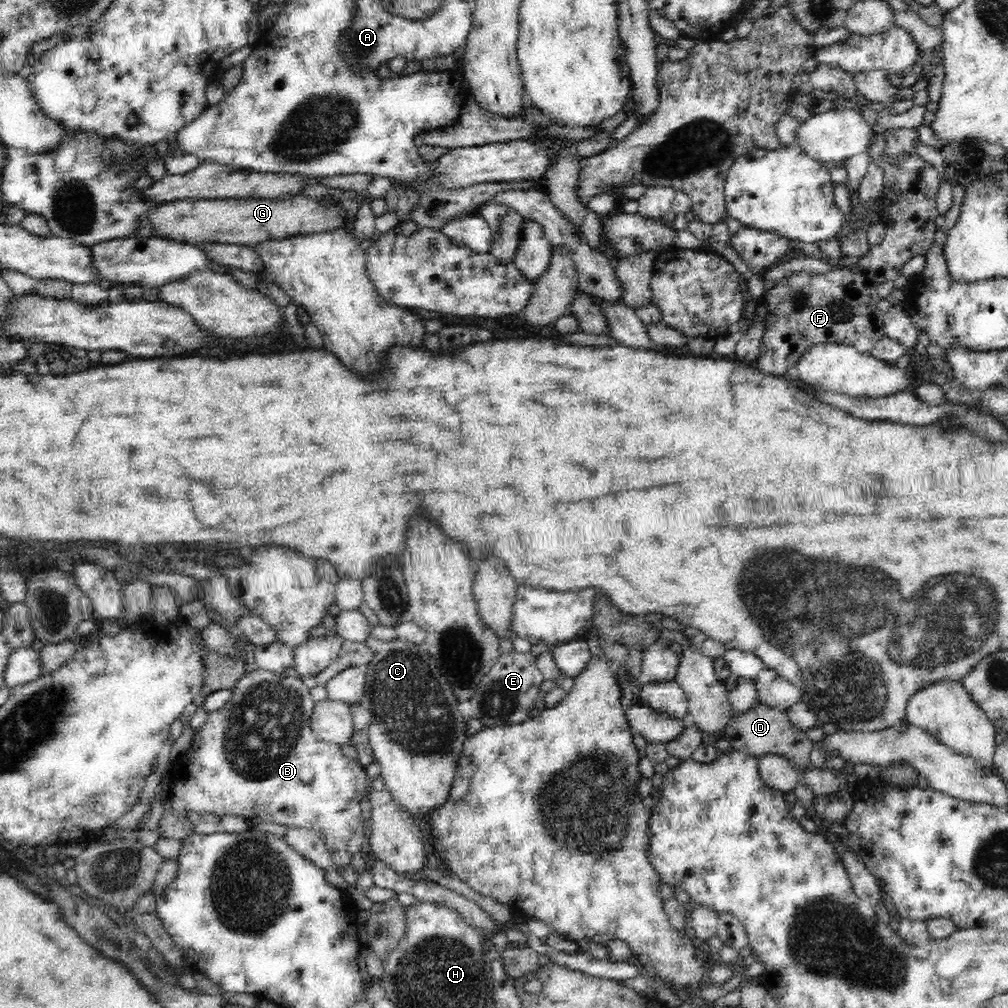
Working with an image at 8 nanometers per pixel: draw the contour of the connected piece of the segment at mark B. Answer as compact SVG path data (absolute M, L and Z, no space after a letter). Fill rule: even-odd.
M256 664L254 671L247 675L242 675L232 688L232 694L230 700L224 703L222 708L217 711L207 712L206 722L194 733L193 740L190 747L183 754L181 761L184 762L184 766L181 774L172 781L172 806L176 812L198 812L198 814L204 814L204 812L214 812L218 816L252 816L258 812L258 817L255 819L264 822L274 822L274 824L283 825L287 828L302 828L312 830L324 839L327 844L328 851L333 855L331 863L338 867L339 872L342 874L342 870L345 866L349 866L353 855L362 851L362 846L366 842L366 834L364 834L364 822L362 815L362 798L367 798L366 793L366 769L355 760L349 759L340 746L328 744L324 741L320 741L316 737L316 733L312 731L310 727L310 718L315 706L315 699L311 695L312 686L310 683L300 679L300 677L280 676L278 673L266 671L260 668Z

